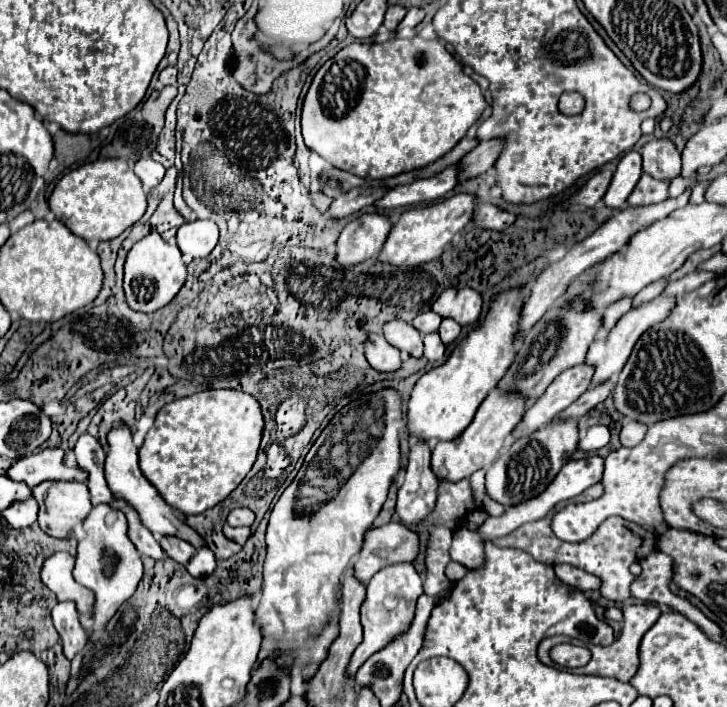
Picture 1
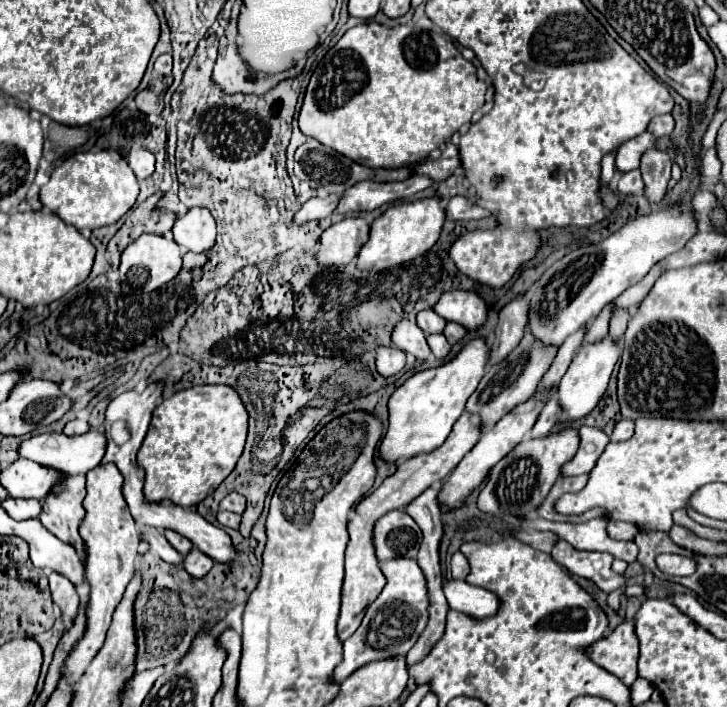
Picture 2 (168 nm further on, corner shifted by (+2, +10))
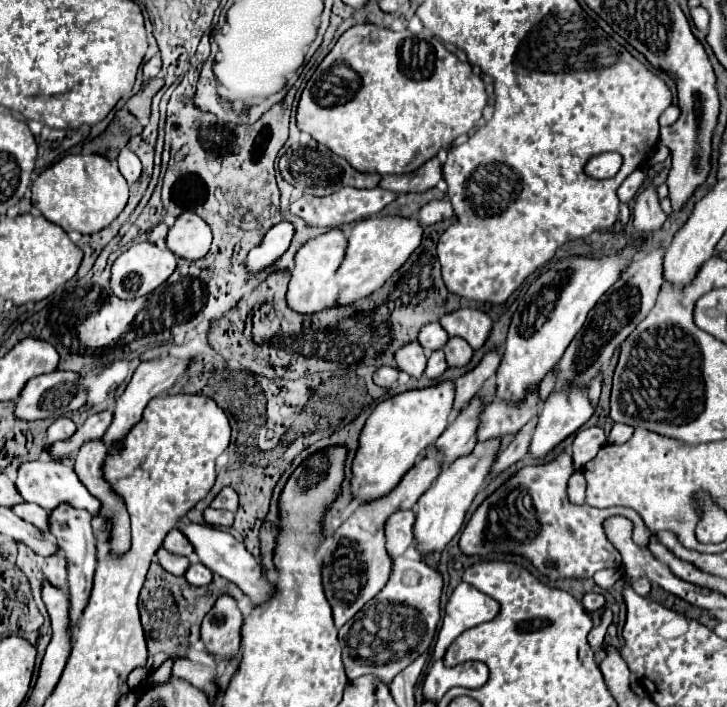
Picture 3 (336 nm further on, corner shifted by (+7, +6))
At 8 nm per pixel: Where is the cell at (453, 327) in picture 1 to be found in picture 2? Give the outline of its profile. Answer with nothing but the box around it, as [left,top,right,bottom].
[443,323,465,345]

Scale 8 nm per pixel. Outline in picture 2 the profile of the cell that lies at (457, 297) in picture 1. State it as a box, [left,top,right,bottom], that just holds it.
[433,291,487,331]

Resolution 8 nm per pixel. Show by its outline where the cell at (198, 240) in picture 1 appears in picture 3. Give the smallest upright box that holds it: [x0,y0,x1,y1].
[166,213,212,259]

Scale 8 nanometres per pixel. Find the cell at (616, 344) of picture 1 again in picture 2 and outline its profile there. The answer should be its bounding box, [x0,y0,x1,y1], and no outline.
[557,335,621,421]

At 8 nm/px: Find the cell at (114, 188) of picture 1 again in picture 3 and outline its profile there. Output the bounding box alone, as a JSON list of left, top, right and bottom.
[32,155,128,233]

